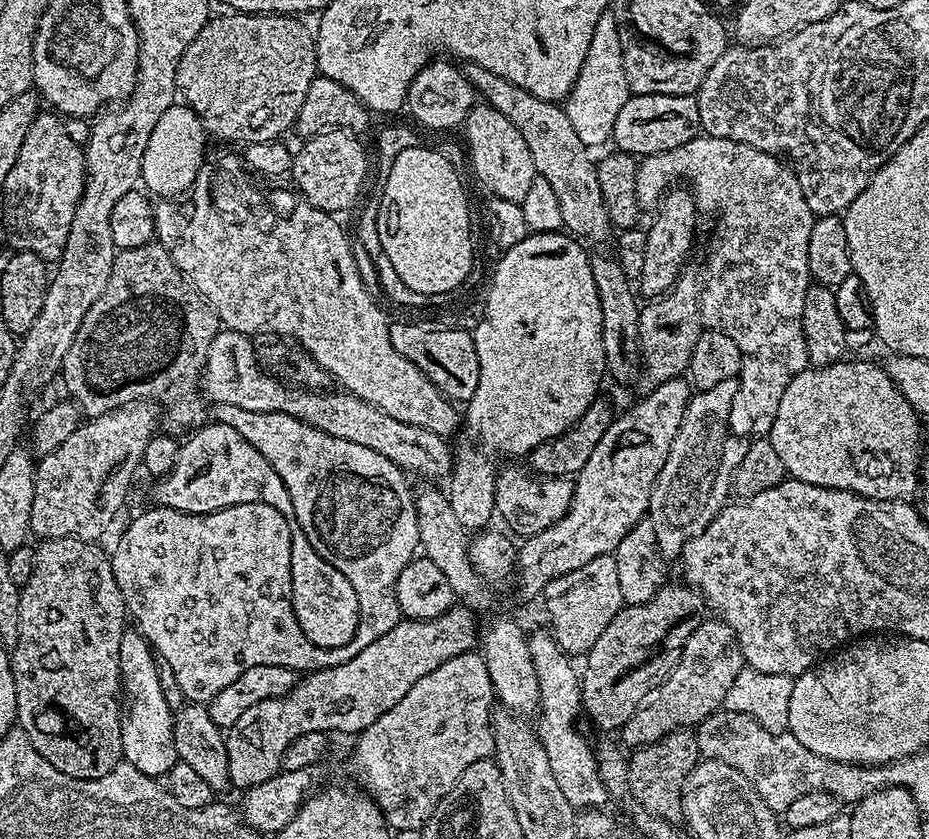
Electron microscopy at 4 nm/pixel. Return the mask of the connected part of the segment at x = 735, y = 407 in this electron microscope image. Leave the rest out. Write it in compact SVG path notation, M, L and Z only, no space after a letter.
M703 134L694 137L690 142L678 146L674 150L659 152L653 156L645 156L636 166L636 189L638 190L638 202L645 209L652 210L660 203L660 197L673 187L677 182L686 182L692 196L696 200L696 207L701 213L709 212L712 216L717 216L716 236L717 240L713 242L712 249L708 252L708 261L704 264L704 276L699 281L700 285L700 319L705 329L713 332L726 334L726 338L734 341L734 346L742 354L740 363L740 374L738 390L734 394L734 402L730 406L730 426L732 432L741 438L764 438L774 426L774 417L778 415L778 406L782 402L782 393L786 386L799 372L803 372L809 367L808 355L806 354L806 338L802 334L802 302L806 302L806 290L810 283L808 275L808 259L806 250L810 250L810 230L812 229L813 214L810 206L806 206L806 194L801 177L791 172L793 169L781 157L771 156L769 152L762 151L761 148L755 148L742 142L734 142L730 138L714 138Z

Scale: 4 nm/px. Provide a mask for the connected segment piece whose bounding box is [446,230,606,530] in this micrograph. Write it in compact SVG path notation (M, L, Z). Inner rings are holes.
M567 231L558 232L534 232L518 246L507 249L504 256L496 264L496 273L487 288L492 292L492 297L486 302L484 308L484 317L477 322L473 329L472 337L474 346L478 350L478 390L466 401L466 423L463 425L462 432L466 435L460 441L454 444L454 463L450 483L452 489L447 489L446 499L450 506L454 506L454 514L458 517L458 522L466 530L484 530L489 527L488 524L494 520L496 510L496 478L498 475L498 463L496 459L505 452L508 456L527 457L534 446L541 444L543 440L554 438L562 434L567 428L572 428L582 414L598 399L596 392L600 388L600 383L606 380L606 369L604 367L604 351L602 350L602 306L598 302L598 286L594 286L594 274L592 273L592 261L589 253L584 253L585 245L579 239L573 238Z

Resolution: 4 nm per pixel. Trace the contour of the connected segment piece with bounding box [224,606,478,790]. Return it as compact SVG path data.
M454 606L446 614L429 620L409 620L402 618L394 626L394 630L386 630L382 638L374 638L370 646L358 650L354 658L342 662L338 666L320 668L317 672L309 672L303 678L297 679L296 685L286 694L278 698L266 698L266 702L258 702L258 706L250 706L232 728L227 729L224 741L226 742L226 762L230 770L230 785L233 789L247 790L266 782L266 778L274 778L281 771L286 750L296 738L311 732L352 732L359 734L366 730L390 706L398 706L410 686L414 682L426 678L430 670L438 670L442 662L450 662L450 658L458 658L458 654L473 651L478 644L478 628L472 609L463 606Z

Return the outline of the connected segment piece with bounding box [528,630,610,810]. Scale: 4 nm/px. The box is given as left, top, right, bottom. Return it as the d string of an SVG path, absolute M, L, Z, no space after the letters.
M551 631L531 633L528 636L528 645L540 686L538 735L546 750L546 758L550 758L554 782L558 782L558 790L562 790L566 802L570 802L572 808L604 808L610 800L608 786L600 774L600 764L596 760L593 745L588 745L587 738L576 729L576 719L582 716L581 677L578 675L577 665L576 668L572 665L575 663L568 653L560 649Z

